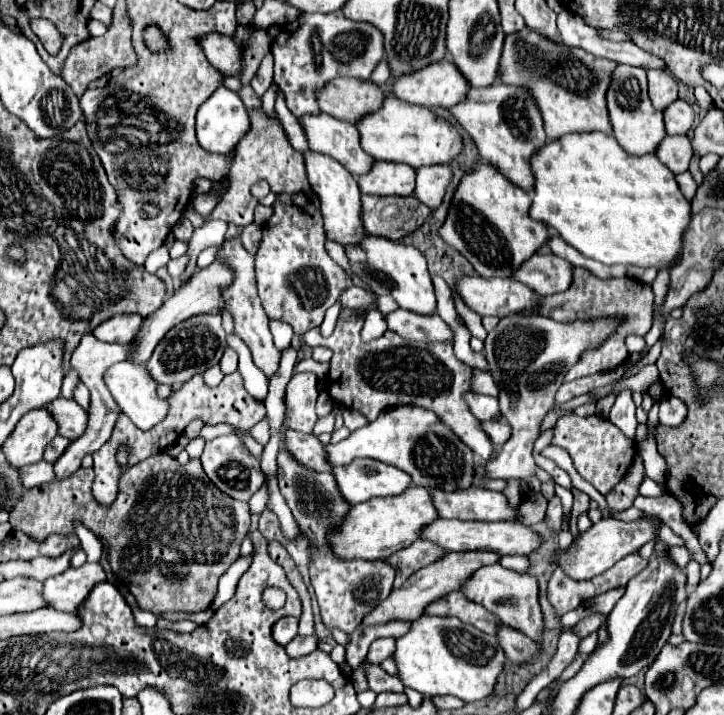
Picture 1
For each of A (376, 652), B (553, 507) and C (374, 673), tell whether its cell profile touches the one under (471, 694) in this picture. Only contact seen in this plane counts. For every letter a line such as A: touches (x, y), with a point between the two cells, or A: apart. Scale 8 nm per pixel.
A: touches (394, 647)
B: apart
C: touches (401, 681)

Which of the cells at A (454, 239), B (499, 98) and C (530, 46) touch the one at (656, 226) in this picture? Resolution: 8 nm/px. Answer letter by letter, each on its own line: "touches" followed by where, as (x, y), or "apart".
A: touches (529, 213)
B: touches (530, 165)
C: touches (581, 132)

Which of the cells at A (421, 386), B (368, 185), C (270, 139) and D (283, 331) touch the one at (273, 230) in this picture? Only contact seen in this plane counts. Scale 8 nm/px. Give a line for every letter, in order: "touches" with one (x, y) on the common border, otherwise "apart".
A: touches (310, 328)
B: apart
C: touches (293, 194)
D: touches (284, 321)

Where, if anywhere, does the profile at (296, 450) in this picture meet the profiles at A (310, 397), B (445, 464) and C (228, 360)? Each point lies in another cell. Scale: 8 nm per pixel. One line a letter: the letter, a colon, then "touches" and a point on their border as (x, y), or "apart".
A: touches (298, 431)
B: touches (326, 458)
C: apart

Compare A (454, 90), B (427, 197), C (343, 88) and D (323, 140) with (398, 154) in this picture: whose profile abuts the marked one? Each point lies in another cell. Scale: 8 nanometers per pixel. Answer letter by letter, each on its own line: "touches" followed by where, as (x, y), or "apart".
A: touches (407, 101)
B: touches (431, 164)
C: touches (371, 111)
D: touches (360, 143)

